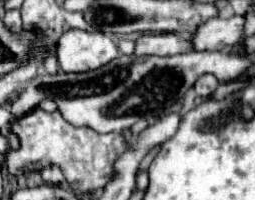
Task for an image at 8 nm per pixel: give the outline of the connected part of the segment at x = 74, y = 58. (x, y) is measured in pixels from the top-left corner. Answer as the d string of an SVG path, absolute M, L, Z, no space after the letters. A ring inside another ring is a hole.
M71 29L71 31L63 33L57 43L57 59L59 59L59 65L65 73L85 73L85 71L99 69L99 67L107 65L109 61L113 61L117 55L119 55L117 43L113 41L111 35L105 35L101 31L89 33L89 31Z

